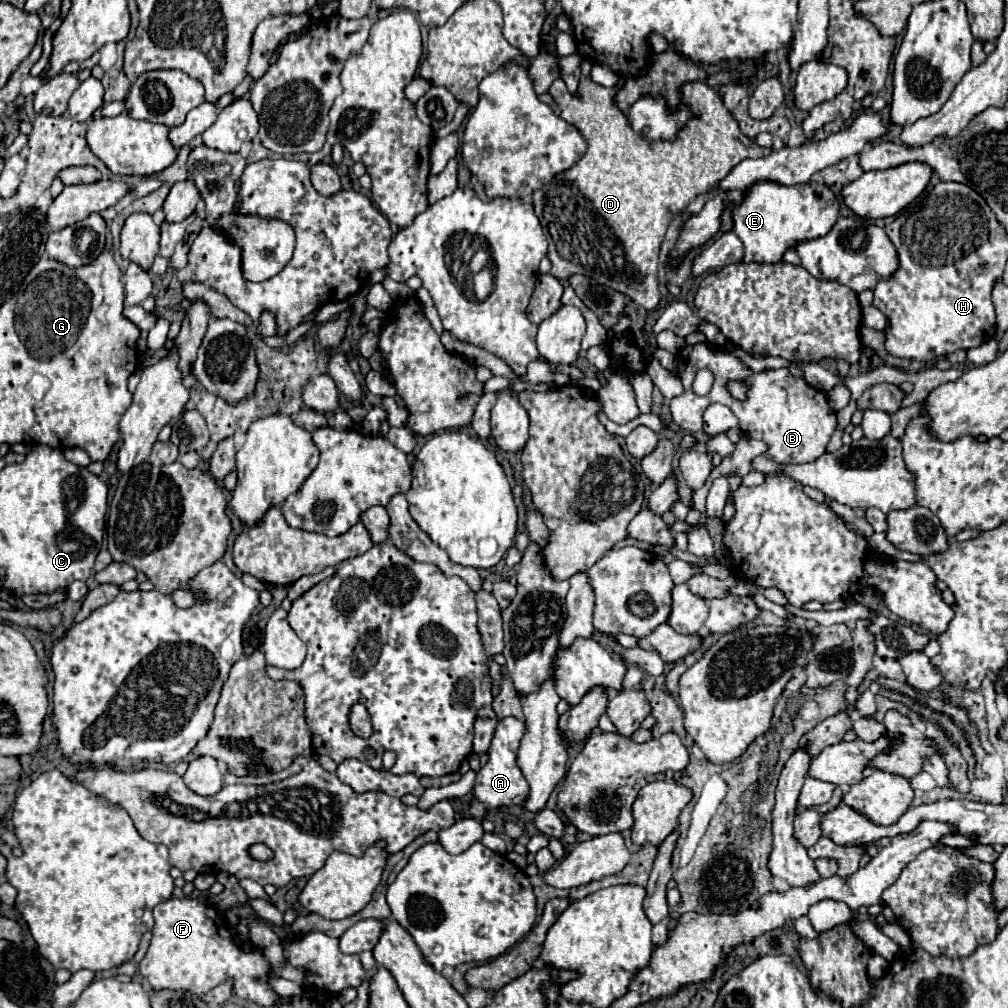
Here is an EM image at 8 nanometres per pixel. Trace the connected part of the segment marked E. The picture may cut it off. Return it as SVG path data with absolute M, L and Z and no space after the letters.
M771 180L755 182L745 190L741 202L733 204L733 232L745 246L743 262L775 264L781 262L783 252L797 242L825 236L839 216L839 200L827 184L809 182L803 186L783 186Z

